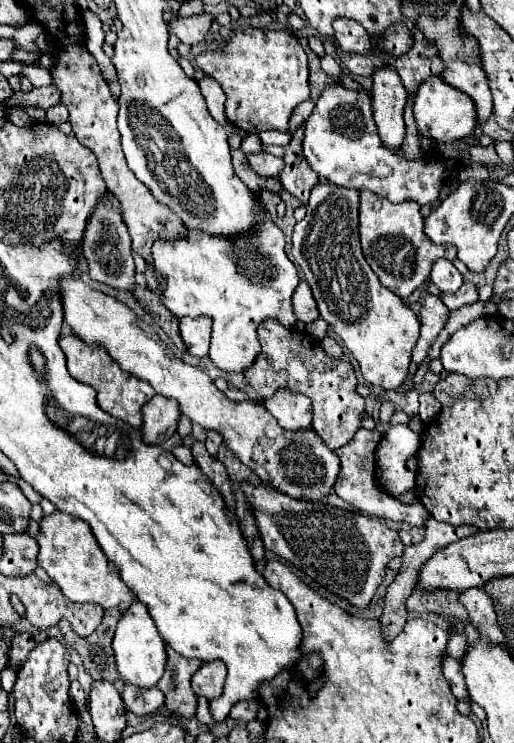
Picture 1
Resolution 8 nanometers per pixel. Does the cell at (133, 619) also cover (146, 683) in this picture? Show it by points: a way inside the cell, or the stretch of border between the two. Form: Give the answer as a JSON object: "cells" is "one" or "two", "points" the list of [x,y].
{"cells":"one","points":[[137,651]]}

